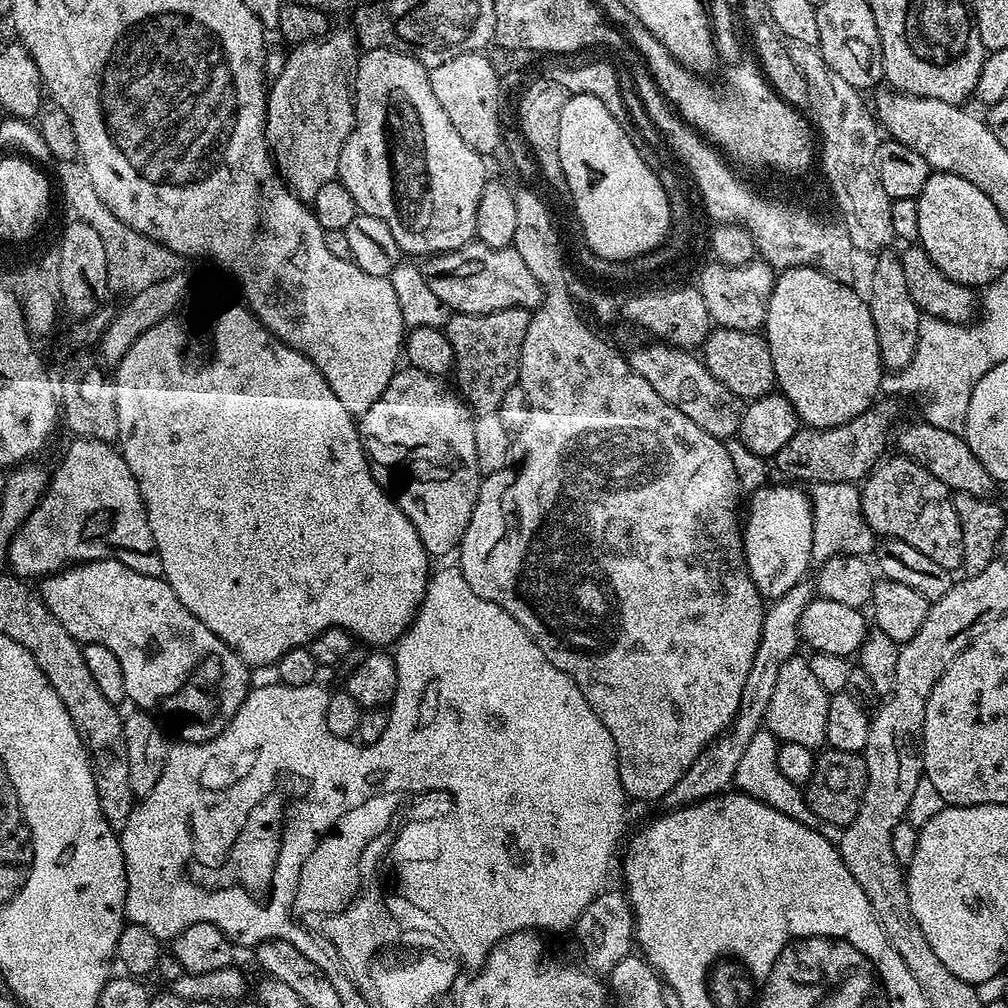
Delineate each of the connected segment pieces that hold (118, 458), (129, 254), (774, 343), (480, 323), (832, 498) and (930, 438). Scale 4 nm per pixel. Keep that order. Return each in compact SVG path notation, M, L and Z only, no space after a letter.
M85 436L69 444L62 464L51 477L48 493L45 493L8 547L9 569L17 577L24 580L31 579L30 576L46 578L71 564L106 559L122 560L124 564L132 566L136 573L146 577L163 577L164 567L157 552L153 531L150 530L148 511L137 479L126 465L123 455L112 447L107 441Z
M62 160L54 168L60 180L60 186L67 204L77 219L87 222L101 235L106 246L106 264L108 288L111 293L133 296L148 286L168 281L172 277L183 275L187 261L185 257L157 243L140 232L133 231L98 196L86 166L79 160Z
M786 268L775 277L772 293L768 299L768 309L764 319L762 335L768 342L770 358L774 362L774 374L776 375L776 388L781 396L784 396L790 402L790 406L796 411L796 417L800 419L801 425L810 428L836 428L839 424L845 424L854 419L855 416L861 416L867 408L871 408L877 399L878 393L882 388L882 363L880 359L879 340L876 337L874 320L868 309L865 297L856 293L855 287L834 282L826 274L822 274L813 268Z
M511 308L490 316L469 316L463 321L465 332L447 333L456 355L454 377L460 383L459 395L477 417L496 415L508 391L517 387L529 319L527 309Z
M822 482L810 488L812 502L812 559L829 560L831 556L867 557L875 549L878 537L860 512L860 488L846 482Z
M925 422L908 424L900 433L898 432L894 436L894 444L896 440L897 446L900 447L897 449L908 459L918 462L923 468L930 470L930 474L934 474L934 478L938 478L938 482L945 484L953 493L965 492L971 496L988 498L993 495L992 491L998 488L997 481L993 480L992 475L986 470L986 466L982 466L982 462L978 462L978 458L974 458L963 435L940 430L937 426Z

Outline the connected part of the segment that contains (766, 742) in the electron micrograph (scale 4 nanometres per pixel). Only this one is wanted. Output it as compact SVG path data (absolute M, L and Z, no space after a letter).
M767 730L756 732L754 738L750 738L750 742L746 745L742 759L738 761L738 770L734 770L732 784L750 798L778 810L778 814L786 814L786 818L794 818L794 822L802 822L802 826L816 828L818 834L822 834L822 838L826 838L826 842L839 846L844 833L843 827L818 818L818 814L814 814L814 810L810 810L810 806L804 801L801 785L790 782L790 778L783 777L782 772L778 770L778 748L778 741L774 733Z

